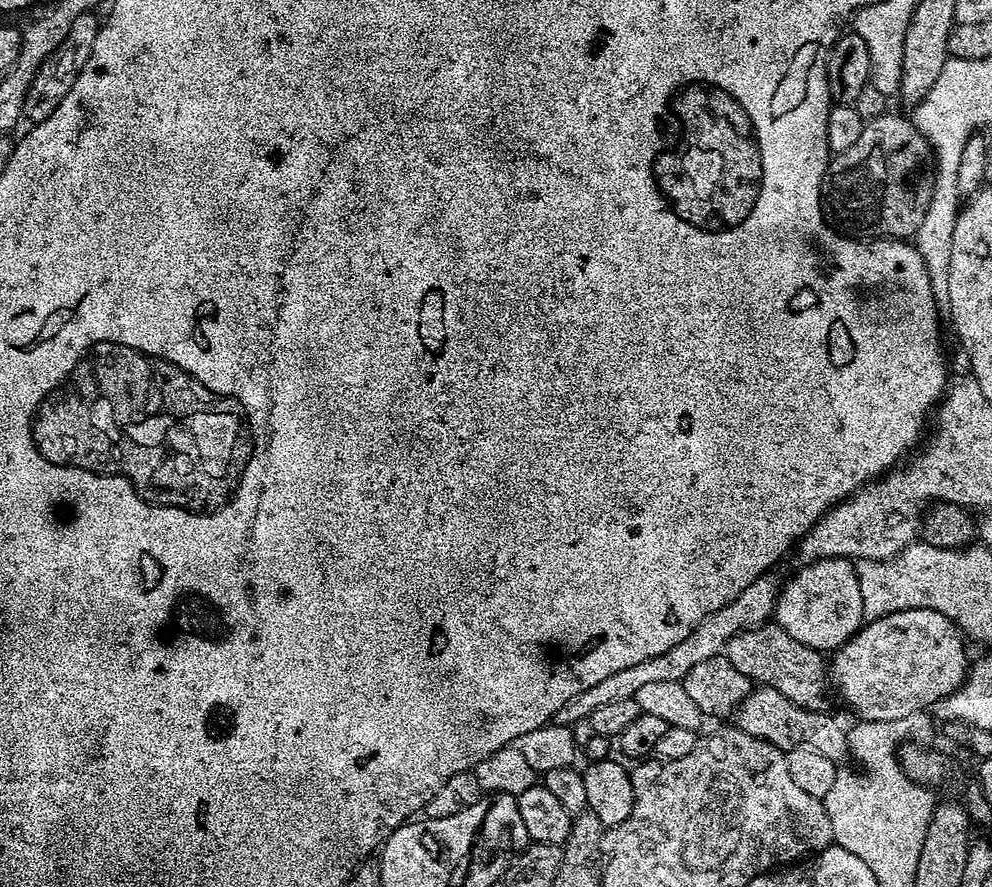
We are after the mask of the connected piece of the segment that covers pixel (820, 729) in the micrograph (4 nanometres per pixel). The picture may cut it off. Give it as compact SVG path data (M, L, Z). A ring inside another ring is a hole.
M760 686L753 691L750 697L750 725L749 731L753 735L761 736L766 742L770 742L776 748L797 748L805 744L807 748L818 750L822 754L826 754L826 758L837 762L843 761L843 756L849 755L848 751L848 728L845 725L840 725L834 717L831 716L831 711L815 712L814 710L806 710L802 706L794 706L794 702L790 702L786 698L782 698L782 694L778 694L778 690L767 686Z

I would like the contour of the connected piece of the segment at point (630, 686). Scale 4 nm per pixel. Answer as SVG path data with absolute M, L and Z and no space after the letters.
M765 574L757 578L734 602L722 606L722 610L714 610L682 642L674 642L670 650L665 650L663 654L658 654L654 658L646 658L646 662L638 662L634 666L626 666L626 670L618 670L618 674L610 674L610 678L602 678L598 686L590 686L590 690L582 690L558 714L554 717L555 723L571 726L579 719L586 719L598 706L607 706L610 702L622 702L635 698L638 689L653 682L683 682L686 674L698 666L698 662L706 662L706 658L714 658L721 655L724 645L728 640L744 632L748 628L761 628L762 625L769 623L773 619L776 611L776 599L780 597L782 584L778 579L775 580L772 574Z

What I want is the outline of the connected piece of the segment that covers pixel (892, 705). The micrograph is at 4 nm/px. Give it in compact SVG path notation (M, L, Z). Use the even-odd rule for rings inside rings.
M919 608L918 610L902 610L898 614L886 614L877 620L869 620L856 631L851 638L845 642L841 648L836 649L830 656L830 684L854 711L860 720L897 720L898 718L906 718L910 714L918 714L919 712L928 710L932 702L938 701L940 698L946 698L951 692L959 690L961 684L964 683L965 676L968 675L970 667L970 657L964 653L965 637L962 635L956 623L950 618L946 618L944 612L938 610L926 610Z

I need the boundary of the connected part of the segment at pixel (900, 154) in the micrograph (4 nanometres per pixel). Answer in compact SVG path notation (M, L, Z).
M885 114L867 121L858 142L829 159L820 183L820 202L824 205L825 217L841 233L870 240L908 240L915 237L918 226L922 226L922 218L926 218L926 210L937 183L927 138L917 130L907 115Z

